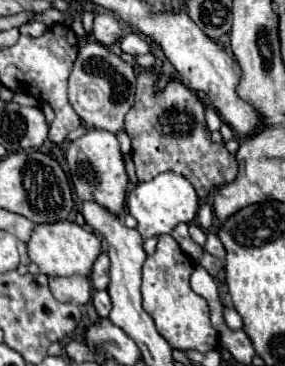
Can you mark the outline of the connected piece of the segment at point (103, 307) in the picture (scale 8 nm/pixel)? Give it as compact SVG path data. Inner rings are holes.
M96 291L94 293L94 297L92 297L92 303L94 303L94 307L96 307L96 313L100 315L100 317L108 317L108 313L110 313L110 309L112 309L112 305L110 305L110 297L108 297L108 291Z

